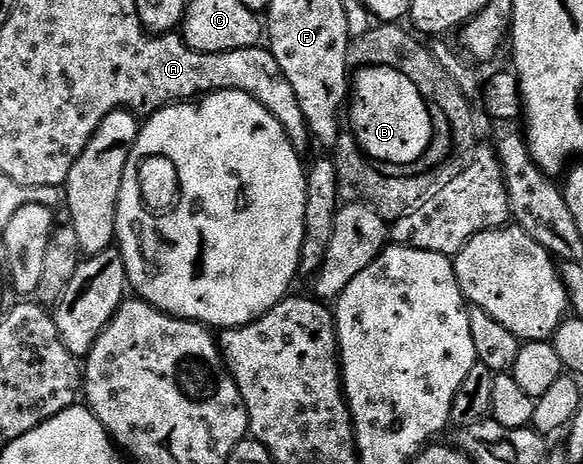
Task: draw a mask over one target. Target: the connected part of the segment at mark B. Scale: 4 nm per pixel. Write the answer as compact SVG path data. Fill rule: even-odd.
M385 66L357 69L350 82L350 110L351 106L351 133L369 159L409 165L426 152L431 142L428 103L402 72Z

